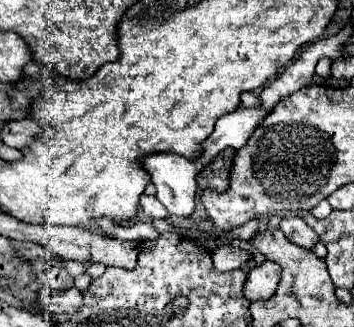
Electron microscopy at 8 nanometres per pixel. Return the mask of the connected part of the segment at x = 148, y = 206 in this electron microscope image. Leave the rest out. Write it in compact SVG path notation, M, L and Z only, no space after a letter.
M142 196L140 198L140 206L142 210L150 216L150 218L168 218L168 212L164 210L164 206L158 202L156 196Z

